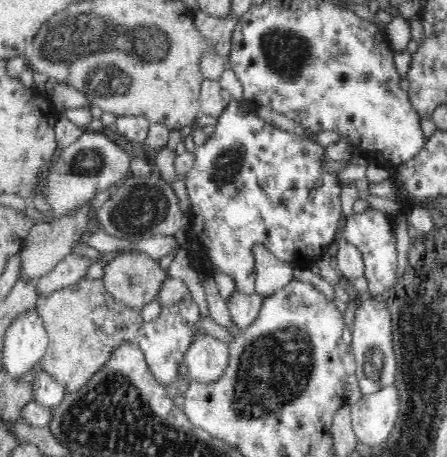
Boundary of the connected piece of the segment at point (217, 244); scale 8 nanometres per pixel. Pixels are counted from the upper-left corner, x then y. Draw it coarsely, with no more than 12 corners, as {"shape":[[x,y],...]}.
{"shape":[[230,100],[184,178],[193,263],[255,291],[252,249],[310,268],[339,177]]}

